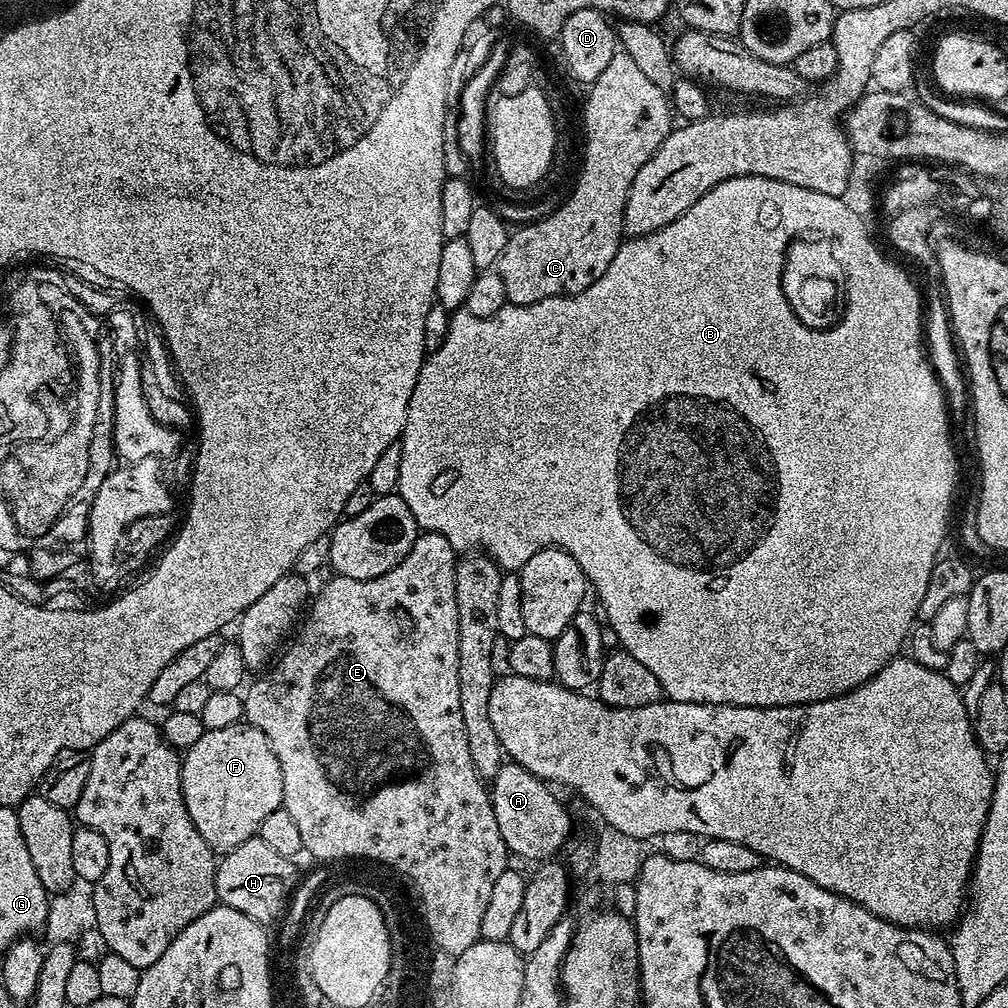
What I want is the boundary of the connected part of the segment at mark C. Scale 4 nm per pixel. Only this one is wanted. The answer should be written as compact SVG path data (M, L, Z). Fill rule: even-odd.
M617 50L614 58L610 58L610 66L606 66L606 70L598 74L587 92L582 104L584 165L580 168L580 177L577 178L572 193L568 197L565 195L548 216L517 227L509 235L506 250L502 250L496 263L494 271L506 285L510 304L533 304L551 296L573 296L586 290L591 284L598 282L602 274L606 274L606 270L614 262L614 254L618 254L626 236L624 211L634 174L638 174L638 170L646 166L646 162L673 130L674 113L669 93L654 86L637 67L634 59L623 50Z

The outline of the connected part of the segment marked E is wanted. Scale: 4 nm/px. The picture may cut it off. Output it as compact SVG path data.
M421 531L420 535L416 537L410 554L406 554L406 558L402 558L402 562L398 562L398 566L394 566L394 570L386 570L386 574L382 574L378 578L359 580L358 578L346 578L345 576L333 575L331 577L332 581L330 581L317 596L315 593L314 599L311 601L302 623L299 625L299 628L301 627L300 633L298 633L298 628L295 635L291 637L291 640L293 639L292 645L290 645L290 640L287 647L275 657L274 663L267 669L269 672L266 673L265 676L258 677L252 685L250 685L251 683L247 685L247 688L249 687L248 692L245 691L243 693L243 698L244 720L247 721L247 723L253 724L258 730L262 730L262 734L266 734L266 738L270 742L270 750L274 750L274 758L278 758L278 766L282 766L282 798L284 799L282 807L286 810L290 810L290 814L294 817L294 822L298 825L298 831L302 834L304 848L311 852L319 853L319 855L343 855L345 853L353 853L358 858L364 859L365 856L365 858L368 859L365 861L368 862L379 862L383 865L387 861L392 861L392 864L399 865L400 869L404 869L404 872L411 873L411 876L415 876L416 881L419 881L419 886L423 889L424 900L428 900L428 921L431 923L431 931L435 935L435 939L438 941L439 945L441 945L443 949L453 948L454 950L458 950L464 948L468 950L470 946L474 946L481 940L480 931L482 930L482 917L484 917L486 905L490 902L490 893L495 885L496 879L510 867L510 853L506 846L506 842L502 842L502 834L498 830L498 818L494 818L494 806L492 805L489 789L486 787L485 781L481 776L476 773L476 767L470 758L470 746L466 746L466 730L462 726L462 702L458 698L457 563L458 553L456 549L450 546L450 542L446 540L441 532Z

